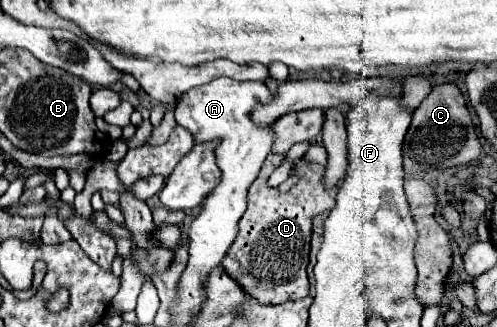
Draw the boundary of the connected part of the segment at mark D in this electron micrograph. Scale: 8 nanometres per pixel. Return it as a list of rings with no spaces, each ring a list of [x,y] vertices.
[[[269,155],[261,167],[259,177],[253,181],[249,187],[247,195],[247,211],[239,219],[239,233],[233,241],[233,245],[227,251],[227,257],[233,261],[239,261],[241,267],[237,275],[231,275],[253,299],[257,299],[263,305],[277,305],[287,299],[301,299],[309,295],[309,279],[307,279],[307,263],[309,263],[309,241],[311,241],[311,219],[321,213],[321,211],[331,211],[335,205],[335,193],[337,191],[327,191],[321,185],[323,177],[323,167],[321,165],[307,165],[303,161],[297,161],[295,165],[301,169],[301,181],[287,193],[277,193],[277,189],[267,187],[267,177],[275,167],[279,167],[283,161],[283,155]]]

